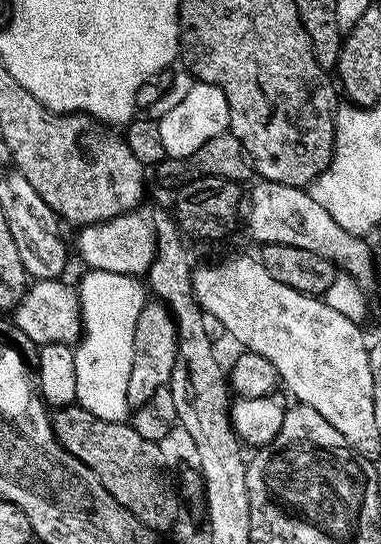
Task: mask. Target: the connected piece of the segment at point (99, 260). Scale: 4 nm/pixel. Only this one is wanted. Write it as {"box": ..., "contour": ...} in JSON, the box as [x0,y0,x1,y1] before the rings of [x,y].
{"box":[74,213,156,277],"contour":[[[129,213],[127,215],[119,215],[113,219],[107,219],[101,223],[89,223],[86,227],[81,227],[75,232],[76,235],[76,247],[74,243],[74,251],[80,254],[80,259],[85,263],[85,268],[94,270],[94,271],[105,271],[106,273],[122,273],[123,275],[134,275],[137,277],[147,276],[150,265],[152,264],[153,259],[156,257],[156,240],[154,238],[153,228],[150,226],[149,220],[147,218],[143,219],[140,216],[140,213]]]}

